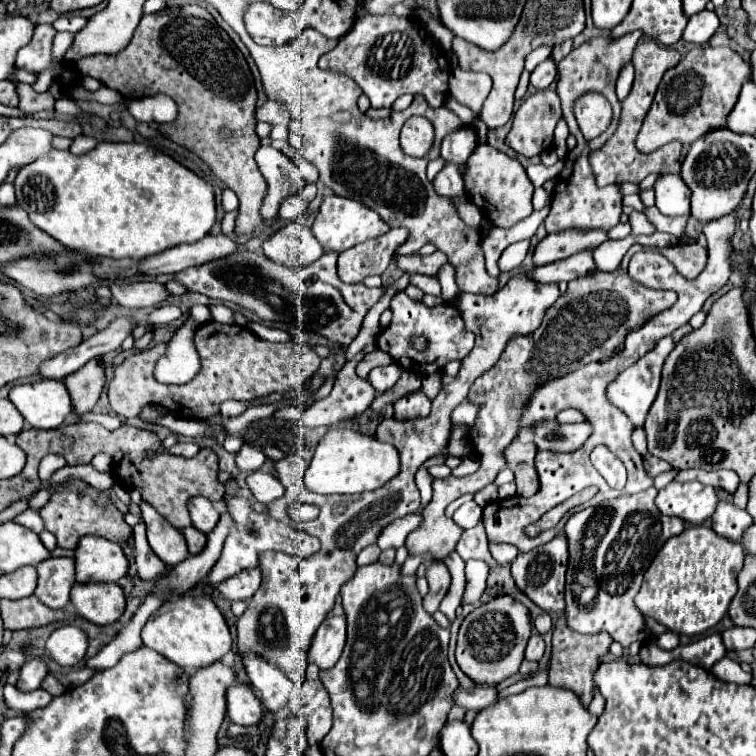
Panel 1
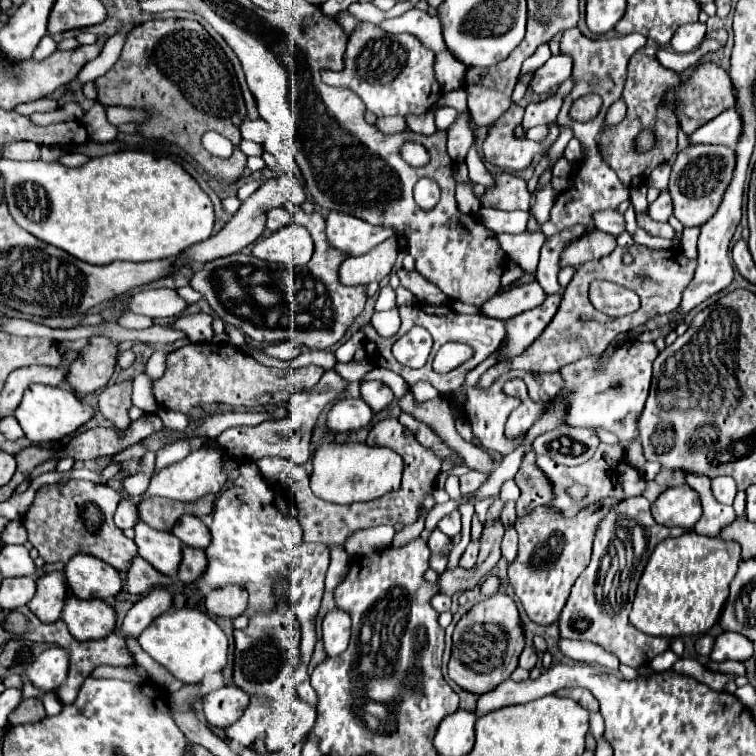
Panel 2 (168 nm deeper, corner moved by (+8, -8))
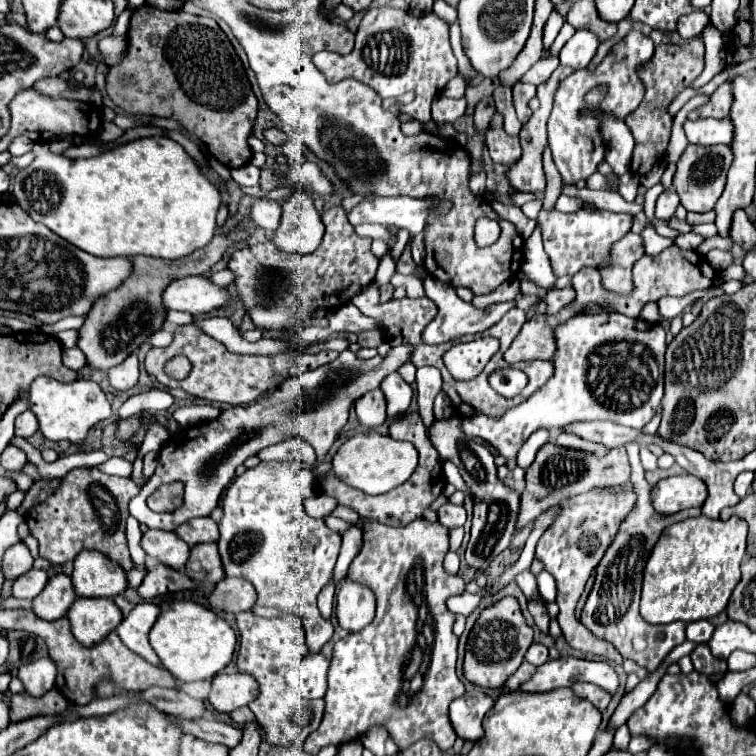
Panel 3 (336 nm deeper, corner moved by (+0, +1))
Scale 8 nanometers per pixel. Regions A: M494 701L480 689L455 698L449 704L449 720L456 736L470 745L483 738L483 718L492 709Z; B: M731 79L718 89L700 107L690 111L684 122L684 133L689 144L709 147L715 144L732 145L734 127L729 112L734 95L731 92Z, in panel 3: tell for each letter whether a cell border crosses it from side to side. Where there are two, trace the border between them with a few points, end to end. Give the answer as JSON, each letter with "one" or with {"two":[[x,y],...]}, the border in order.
{"A":"one","B":{"two":[[728,117],[707,117],[687,119]]}}

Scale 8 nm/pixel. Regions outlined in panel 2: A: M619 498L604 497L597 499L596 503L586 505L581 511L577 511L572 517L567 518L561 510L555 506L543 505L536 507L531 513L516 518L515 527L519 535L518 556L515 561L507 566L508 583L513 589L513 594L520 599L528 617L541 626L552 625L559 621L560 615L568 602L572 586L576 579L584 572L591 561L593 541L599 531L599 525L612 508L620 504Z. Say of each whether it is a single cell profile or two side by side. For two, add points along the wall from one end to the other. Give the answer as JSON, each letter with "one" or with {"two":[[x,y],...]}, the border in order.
{"A":"one"}

